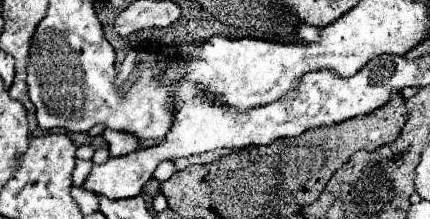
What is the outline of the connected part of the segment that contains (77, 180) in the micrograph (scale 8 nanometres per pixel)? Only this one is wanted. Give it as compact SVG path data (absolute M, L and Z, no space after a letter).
M77 159L75 169L72 173L73 184L75 186L82 186L92 167L93 163L90 160Z

